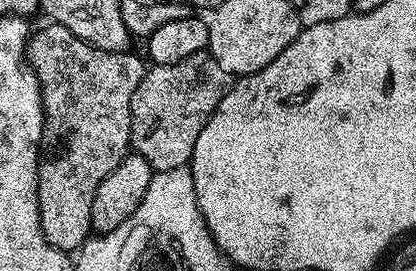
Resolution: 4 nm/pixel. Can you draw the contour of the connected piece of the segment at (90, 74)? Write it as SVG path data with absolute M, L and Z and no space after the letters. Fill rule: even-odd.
M45 24L41 31L29 39L27 61L41 85L41 103L45 123L41 133L41 159L37 162L39 180L39 220L47 244L66 252L76 252L91 237L91 204L99 184L130 153L131 100L139 80L143 80L146 63L134 52L124 50L100 50L75 36L67 28Z

